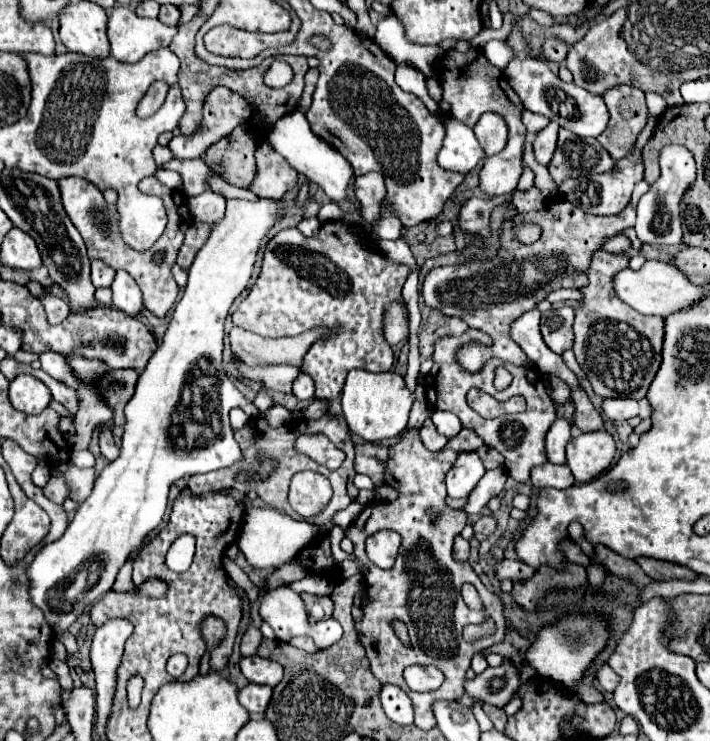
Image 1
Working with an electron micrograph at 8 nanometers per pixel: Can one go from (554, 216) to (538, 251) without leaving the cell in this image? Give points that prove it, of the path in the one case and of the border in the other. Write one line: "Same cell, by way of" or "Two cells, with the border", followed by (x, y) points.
Same cell, by way of (539, 251)

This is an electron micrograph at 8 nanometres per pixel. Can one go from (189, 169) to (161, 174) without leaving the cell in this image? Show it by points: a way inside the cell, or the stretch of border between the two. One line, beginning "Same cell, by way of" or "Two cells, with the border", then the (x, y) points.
Two cells, with the border (159, 167), (161, 169), (173, 170), (181, 174), (181, 178), (183, 178), (183, 186), (181, 189)

